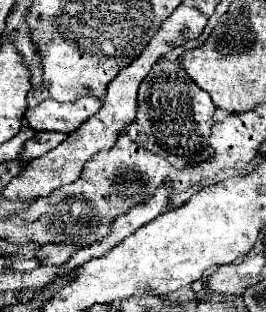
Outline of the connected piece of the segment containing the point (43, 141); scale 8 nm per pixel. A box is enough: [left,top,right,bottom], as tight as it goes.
[17,131,67,163]

